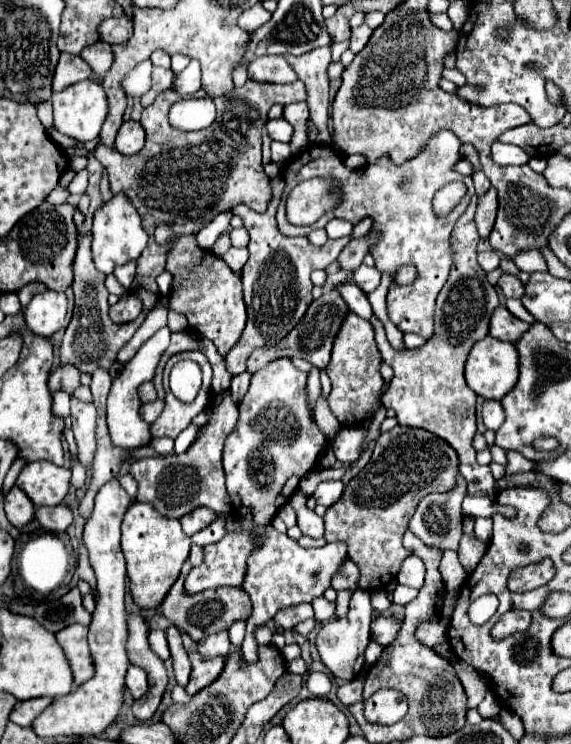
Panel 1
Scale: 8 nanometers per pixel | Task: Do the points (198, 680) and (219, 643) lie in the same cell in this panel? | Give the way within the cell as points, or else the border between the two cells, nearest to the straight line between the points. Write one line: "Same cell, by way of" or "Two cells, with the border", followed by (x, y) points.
Two cells, with the border (197, 650), (199, 652), (199, 655), (203, 656), (203, 659), (215, 659), (218, 656), (225, 657)

